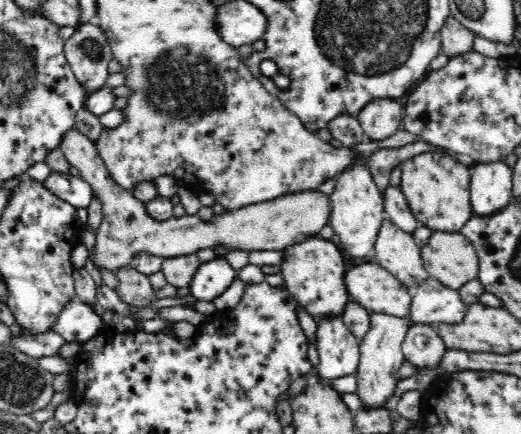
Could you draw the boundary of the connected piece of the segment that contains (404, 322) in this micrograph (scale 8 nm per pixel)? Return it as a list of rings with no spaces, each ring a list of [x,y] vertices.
[[[370,313],[370,326],[360,343],[360,360],[355,373],[356,392],[363,402],[364,409],[381,409],[397,387],[397,371],[406,360],[402,343],[408,329],[413,325],[410,317],[394,317],[385,313]]]

